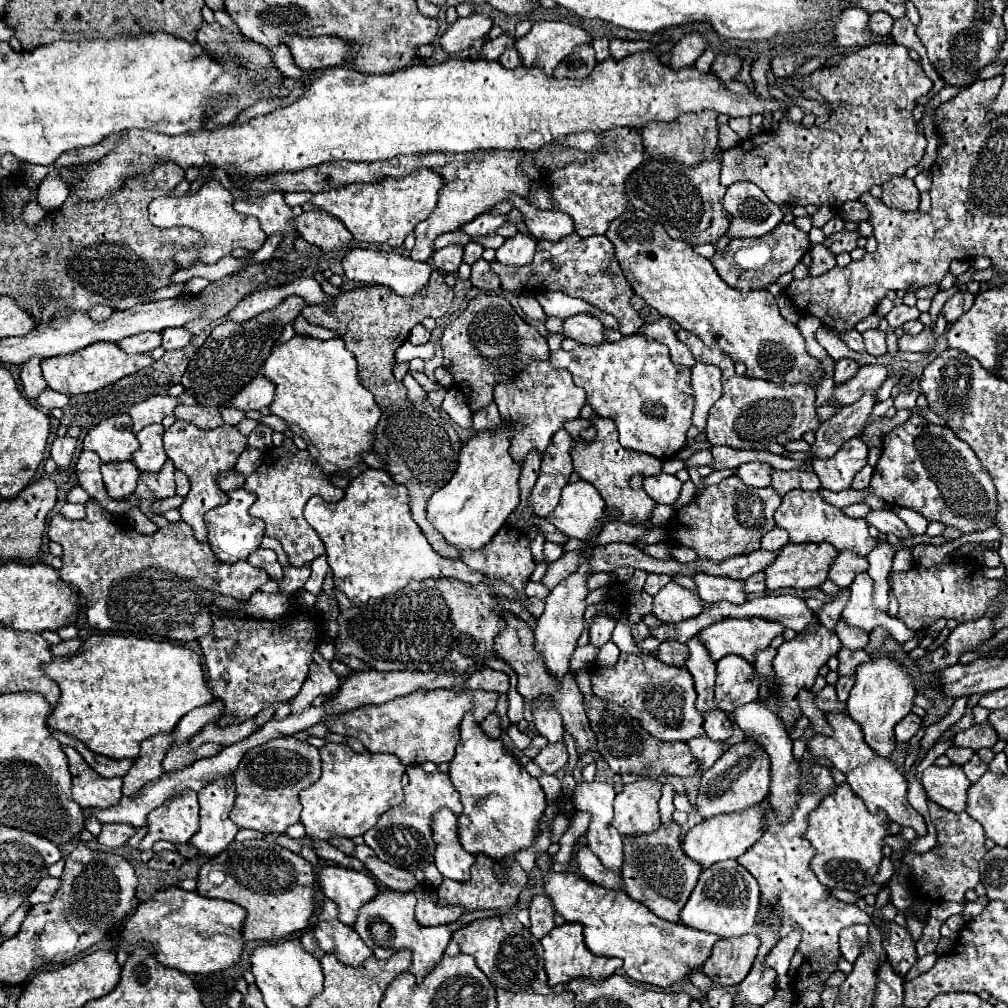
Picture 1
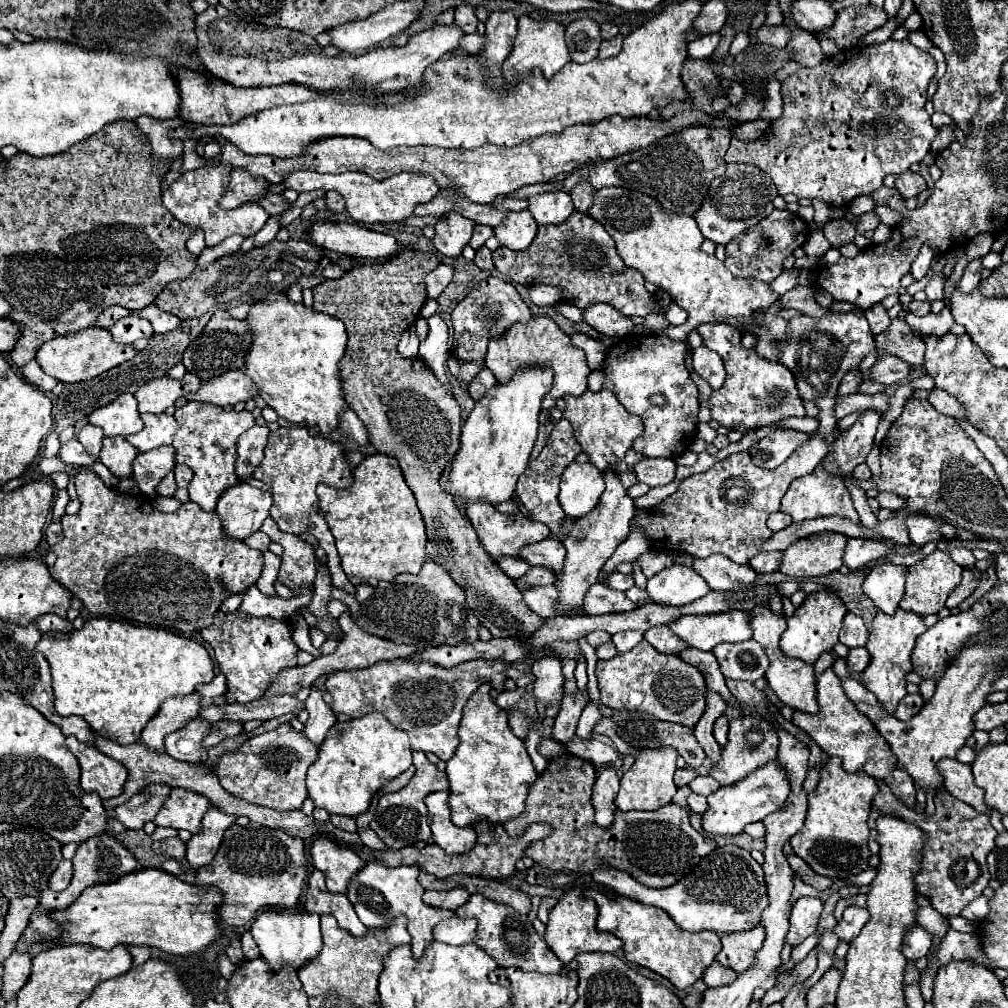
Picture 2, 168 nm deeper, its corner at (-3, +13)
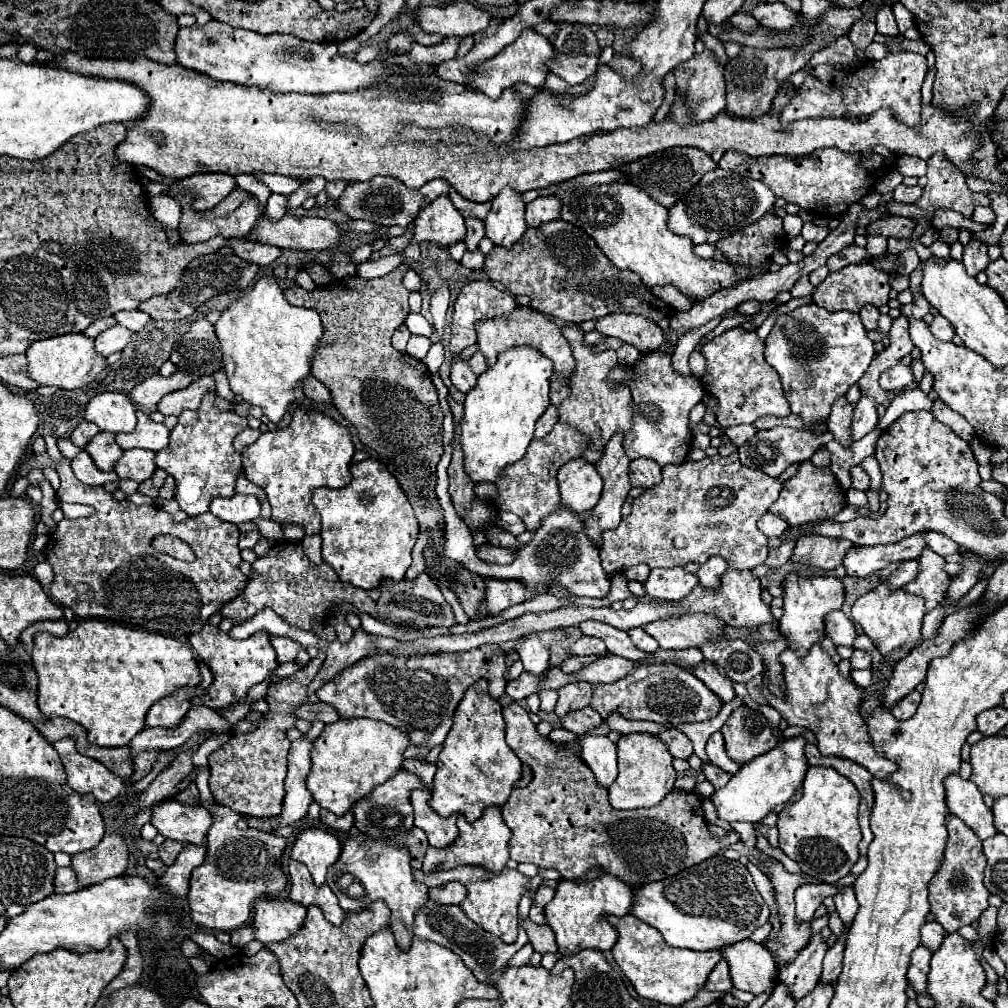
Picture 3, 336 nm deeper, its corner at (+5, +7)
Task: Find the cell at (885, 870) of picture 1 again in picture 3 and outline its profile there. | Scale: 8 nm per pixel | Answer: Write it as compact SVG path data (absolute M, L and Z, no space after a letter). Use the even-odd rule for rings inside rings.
M804 884L796 890L796 918L812 920L818 906L824 902L826 896L836 894L838 888L830 884Z

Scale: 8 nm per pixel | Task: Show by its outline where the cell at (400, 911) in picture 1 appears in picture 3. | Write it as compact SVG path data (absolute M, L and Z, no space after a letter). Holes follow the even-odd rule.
M358 834L358 836L350 836L342 842L342 852L336 860L336 864L332 864L332 868L328 868L328 876L326 876L326 884L332 888L332 892L338 896L342 910L364 910L370 906L372 900L384 900L392 912L390 916L390 928L394 932L396 944L400 948L408 948L412 942L412 922L414 922L414 912L424 904L424 900L428 900L428 888L422 882L416 882L412 876L412 866L410 866L410 854L406 846L396 846L390 844L382 838L372 838L368 834ZM342 874L352 874L354 882L358 886L350 886L348 890L342 890L338 880Z

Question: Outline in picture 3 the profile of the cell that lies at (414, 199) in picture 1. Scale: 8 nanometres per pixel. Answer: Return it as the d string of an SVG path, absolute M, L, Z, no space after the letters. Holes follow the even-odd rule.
M254 174L254 176L262 180L270 188L270 192L276 192L276 194L290 196L300 186L296 178L288 178L288 176L278 176L278 174Z

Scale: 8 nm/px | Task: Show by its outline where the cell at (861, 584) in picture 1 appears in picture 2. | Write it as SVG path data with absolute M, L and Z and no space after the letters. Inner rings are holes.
M890 562L876 564L866 574L862 592L884 614L896 614L898 602L904 596L904 574L906 574L906 566L896 566Z

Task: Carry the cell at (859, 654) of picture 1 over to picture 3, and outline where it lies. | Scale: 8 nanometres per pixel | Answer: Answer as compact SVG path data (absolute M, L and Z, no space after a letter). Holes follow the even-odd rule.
M842 610L830 612L824 618L824 626L826 626L826 636L830 636L836 646L852 646L854 638L858 636L854 630L854 622L850 622L842 614Z

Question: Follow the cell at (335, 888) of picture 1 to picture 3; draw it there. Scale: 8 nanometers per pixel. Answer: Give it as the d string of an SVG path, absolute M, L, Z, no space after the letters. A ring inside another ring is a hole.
M304 828L298 834L290 856L304 862L312 874L314 884L322 886L326 882L328 866L334 864L340 856L340 840L322 828Z

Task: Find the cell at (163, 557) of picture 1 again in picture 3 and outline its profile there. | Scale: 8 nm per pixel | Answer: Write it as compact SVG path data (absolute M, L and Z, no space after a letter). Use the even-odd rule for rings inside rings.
M32 454L24 464L18 468L18 478L26 476L30 470L42 470L44 464L56 464L54 470L60 478L60 488L56 490L56 496L60 502L74 502L74 504L88 504L96 510L94 516L78 518L78 520L60 520L54 536L50 538L46 546L46 560L54 568L54 582L50 584L50 596L58 600L62 606L72 608L82 618L104 618L116 624L142 628L142 630L154 630L168 636L178 634L194 634L208 622L208 618L222 608L224 602L230 602L234 596L242 592L246 586L246 576L240 572L238 564L240 548L238 548L238 528L234 524L228 524L210 512L188 518L184 522L174 522L168 512L164 512L158 506L136 506L130 500L114 500L110 492L104 490L104 486L86 486L82 484L72 468L68 458L60 458L58 462L52 462L48 454ZM158 534L172 534L184 540L192 546L196 560L194 562L182 562L172 556L164 556L152 548L152 540Z

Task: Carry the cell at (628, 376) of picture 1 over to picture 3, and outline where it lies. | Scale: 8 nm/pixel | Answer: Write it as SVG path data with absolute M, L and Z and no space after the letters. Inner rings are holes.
M648 352L638 358L638 362L632 366L636 372L636 380L624 382L632 390L632 432L624 438L624 450L626 454L634 458L652 458L660 466L666 464L680 464L688 458L690 446L692 446L692 432L688 428L688 414L690 410L702 400L704 388L698 378L694 376L680 376L670 366L668 354Z

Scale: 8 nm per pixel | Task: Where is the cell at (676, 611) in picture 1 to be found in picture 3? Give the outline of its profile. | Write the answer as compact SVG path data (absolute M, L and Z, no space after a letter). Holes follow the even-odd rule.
M654 568L646 580L646 594L660 600L682 600L698 584L698 578L684 568Z

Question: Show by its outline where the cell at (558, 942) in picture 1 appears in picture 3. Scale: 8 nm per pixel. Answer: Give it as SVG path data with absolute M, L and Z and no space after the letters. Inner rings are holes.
M594 868L592 874L588 874L584 880L560 880L556 886L556 896L544 908L548 926L554 930L556 942L560 946L558 956L570 956L586 948L602 952L610 950L616 944L618 932L610 922L606 922L606 916L618 912L620 916L628 914L632 898L632 886L624 884L620 878L608 876L608 872L600 872L600 868Z

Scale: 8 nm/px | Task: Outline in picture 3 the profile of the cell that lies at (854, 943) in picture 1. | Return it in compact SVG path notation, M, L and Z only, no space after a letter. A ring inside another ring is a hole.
M842 886L840 888L842 892L838 892L834 896L834 904L836 904L836 910L842 918L844 924L852 924L856 912L858 912L858 900L856 900L856 894L854 894L854 888L852 886Z

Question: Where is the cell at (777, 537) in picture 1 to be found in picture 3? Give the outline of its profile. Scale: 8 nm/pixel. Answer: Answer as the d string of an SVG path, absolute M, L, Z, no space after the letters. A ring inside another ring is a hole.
M766 512L766 514L758 520L758 528L760 528L760 532L766 534L768 538L774 538L774 536L782 536L782 534L788 530L788 524L786 524L780 516L776 516L776 514L772 514L772 512Z

